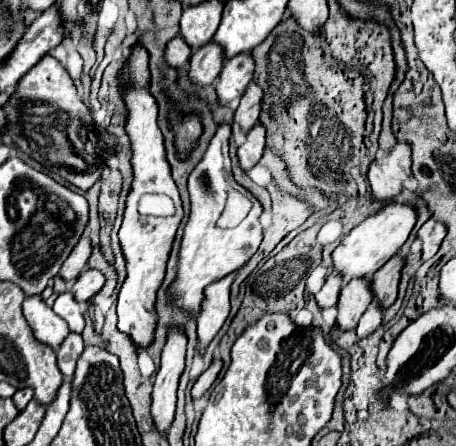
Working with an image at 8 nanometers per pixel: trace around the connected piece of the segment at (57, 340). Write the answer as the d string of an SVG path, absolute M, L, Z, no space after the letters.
M41 294L27 296L23 302L23 314L33 328L33 334L43 344L49 344L53 350L59 348L63 338L69 334L69 326L61 320L41 298Z

